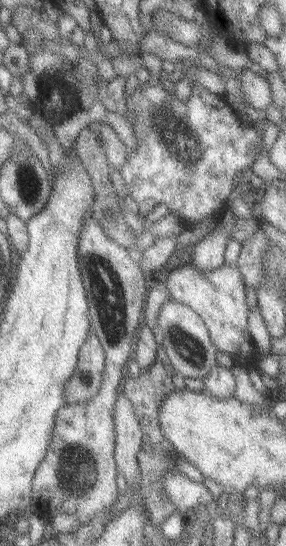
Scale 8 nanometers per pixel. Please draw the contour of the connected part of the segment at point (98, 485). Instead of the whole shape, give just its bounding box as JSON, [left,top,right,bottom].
[31,215,147,523]

